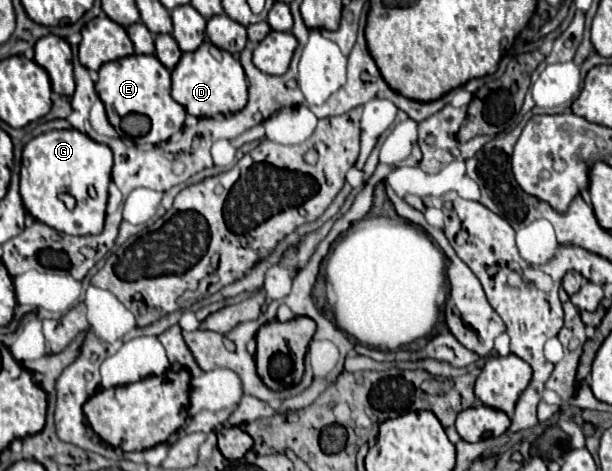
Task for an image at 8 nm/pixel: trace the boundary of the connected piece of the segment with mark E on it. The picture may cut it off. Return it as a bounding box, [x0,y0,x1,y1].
[96,54,186,144]

